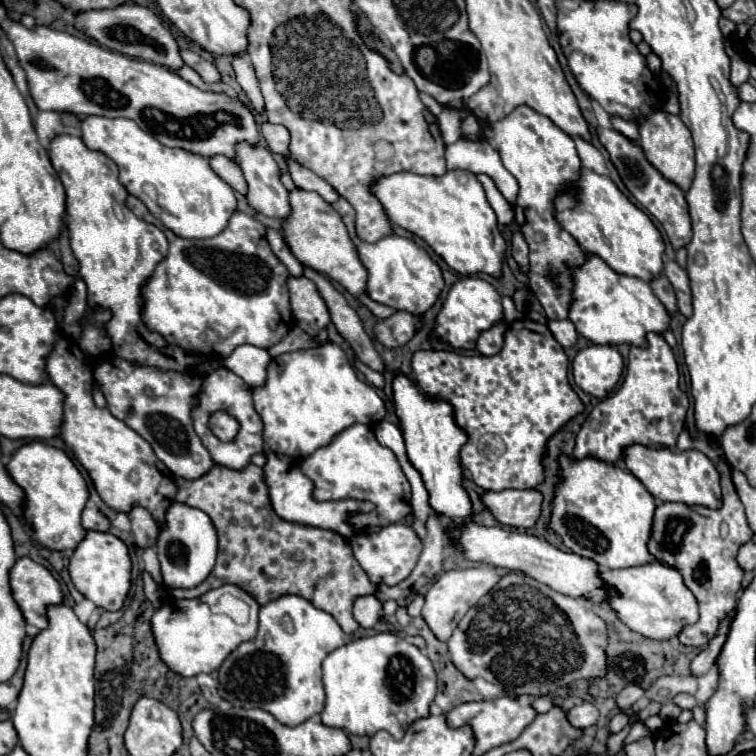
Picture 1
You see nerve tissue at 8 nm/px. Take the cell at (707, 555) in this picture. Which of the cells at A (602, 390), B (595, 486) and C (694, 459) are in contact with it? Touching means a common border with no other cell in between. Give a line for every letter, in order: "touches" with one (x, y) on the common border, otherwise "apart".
A: apart
B: touches (650, 533)
C: touches (697, 504)

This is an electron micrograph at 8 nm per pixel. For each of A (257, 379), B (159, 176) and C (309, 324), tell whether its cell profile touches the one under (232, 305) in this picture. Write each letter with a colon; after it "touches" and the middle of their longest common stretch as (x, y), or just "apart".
A: touches (236, 348)
B: touches (200, 238)
C: touches (289, 301)

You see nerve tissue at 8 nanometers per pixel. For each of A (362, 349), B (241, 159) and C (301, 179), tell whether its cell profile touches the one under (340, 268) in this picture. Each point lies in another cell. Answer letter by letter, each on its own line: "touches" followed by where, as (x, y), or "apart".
A: touches (319, 272)
B: touches (290, 208)
C: touches (315, 192)

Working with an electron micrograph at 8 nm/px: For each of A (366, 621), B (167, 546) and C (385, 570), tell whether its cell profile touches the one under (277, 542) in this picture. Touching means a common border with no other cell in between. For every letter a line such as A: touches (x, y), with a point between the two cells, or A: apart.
A: touches (353, 605)
B: touches (216, 548)
C: touches (359, 564)

